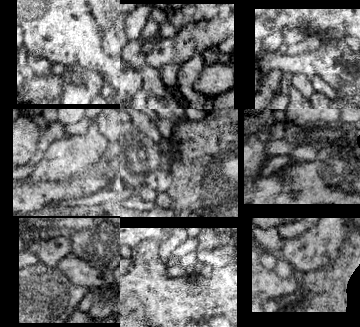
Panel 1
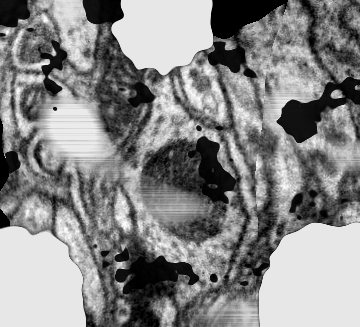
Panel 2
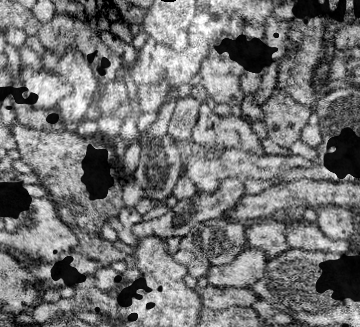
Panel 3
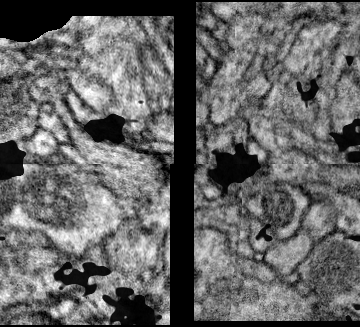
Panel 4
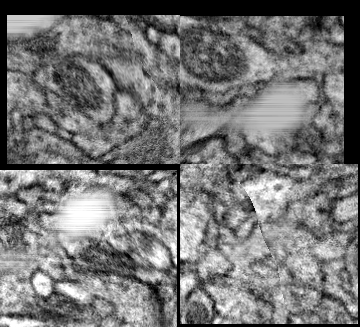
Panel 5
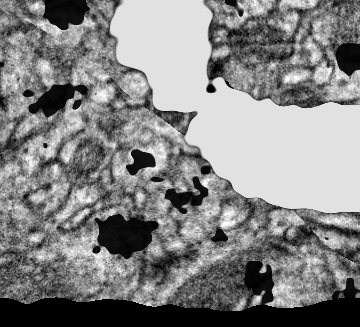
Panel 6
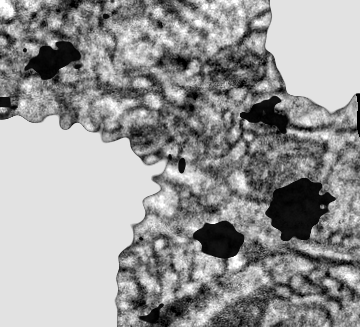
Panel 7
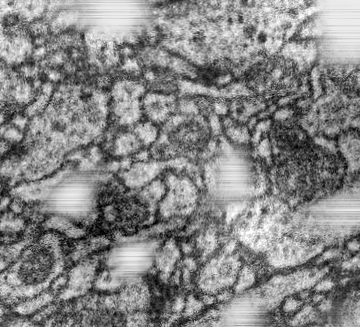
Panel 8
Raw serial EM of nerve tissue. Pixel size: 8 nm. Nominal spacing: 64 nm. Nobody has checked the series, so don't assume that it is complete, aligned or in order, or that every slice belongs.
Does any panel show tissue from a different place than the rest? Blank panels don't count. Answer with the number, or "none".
2

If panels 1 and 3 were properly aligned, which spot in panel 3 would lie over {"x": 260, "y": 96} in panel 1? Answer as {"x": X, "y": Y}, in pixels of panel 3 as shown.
{"x": 32, "y": 113}

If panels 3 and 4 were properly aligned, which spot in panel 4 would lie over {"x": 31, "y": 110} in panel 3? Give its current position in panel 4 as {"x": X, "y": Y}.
{"x": 85, "y": 111}

